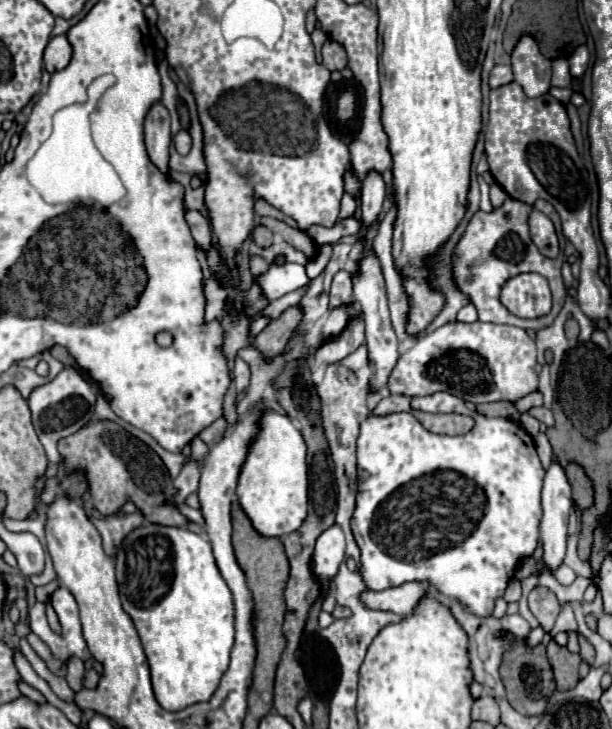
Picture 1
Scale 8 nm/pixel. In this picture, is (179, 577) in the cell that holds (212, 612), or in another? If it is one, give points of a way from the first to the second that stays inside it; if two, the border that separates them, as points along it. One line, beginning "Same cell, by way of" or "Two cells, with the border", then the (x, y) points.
Same cell, by way of (212, 610)

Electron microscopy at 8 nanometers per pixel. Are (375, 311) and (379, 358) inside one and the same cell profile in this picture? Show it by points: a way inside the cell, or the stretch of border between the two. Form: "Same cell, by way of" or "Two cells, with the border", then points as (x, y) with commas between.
Same cell, by way of (378, 335), (381, 347)

